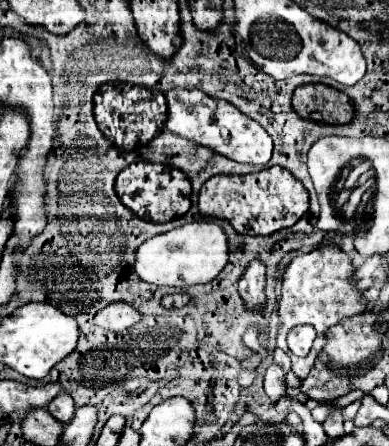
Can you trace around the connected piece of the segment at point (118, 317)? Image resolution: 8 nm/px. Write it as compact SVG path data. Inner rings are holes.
M112 303L94 315L94 323L106 331L124 331L140 321L140 313L128 303Z

